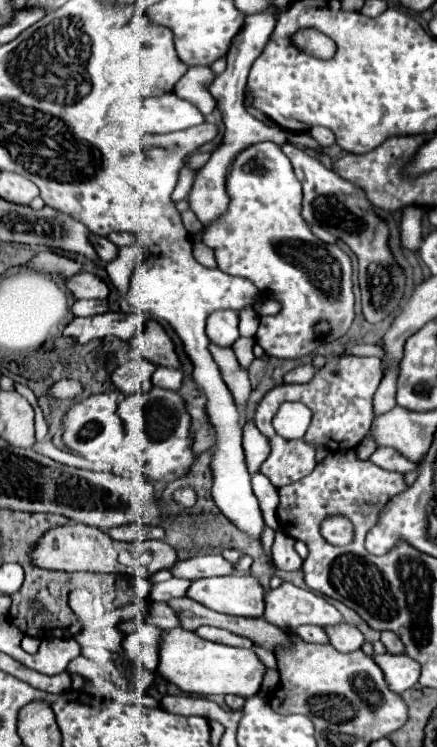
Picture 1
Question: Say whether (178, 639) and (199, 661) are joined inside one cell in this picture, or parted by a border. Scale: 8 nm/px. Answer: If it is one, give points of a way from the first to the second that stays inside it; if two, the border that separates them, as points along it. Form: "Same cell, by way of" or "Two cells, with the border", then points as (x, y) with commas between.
Same cell, by way of (183, 655)

